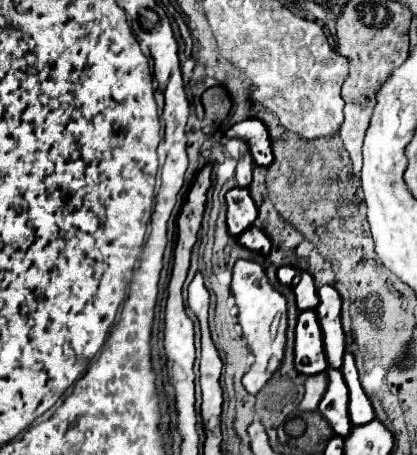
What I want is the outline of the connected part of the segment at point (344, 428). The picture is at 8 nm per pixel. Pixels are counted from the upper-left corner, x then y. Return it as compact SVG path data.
M327 368L329 374L329 388L323 396L323 400L319 402L319 412L327 418L327 422L333 426L335 434L339 436L347 436L353 428L353 424L349 422L349 390L345 386L345 380L341 378L339 370Z

